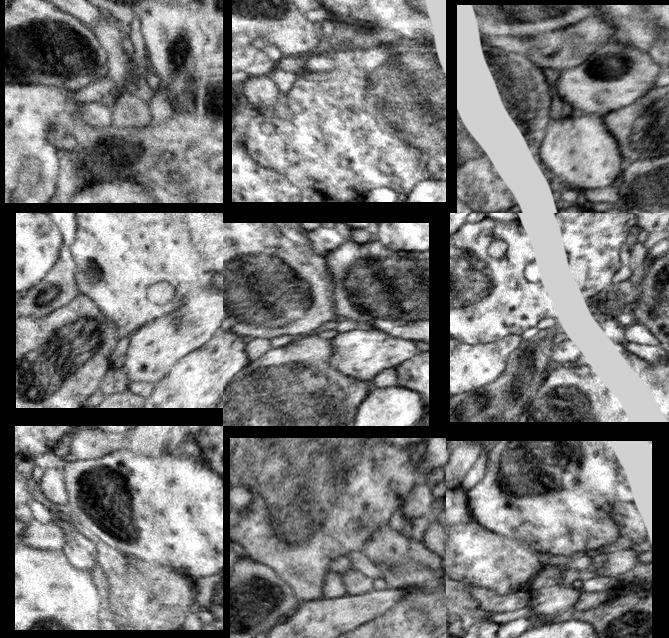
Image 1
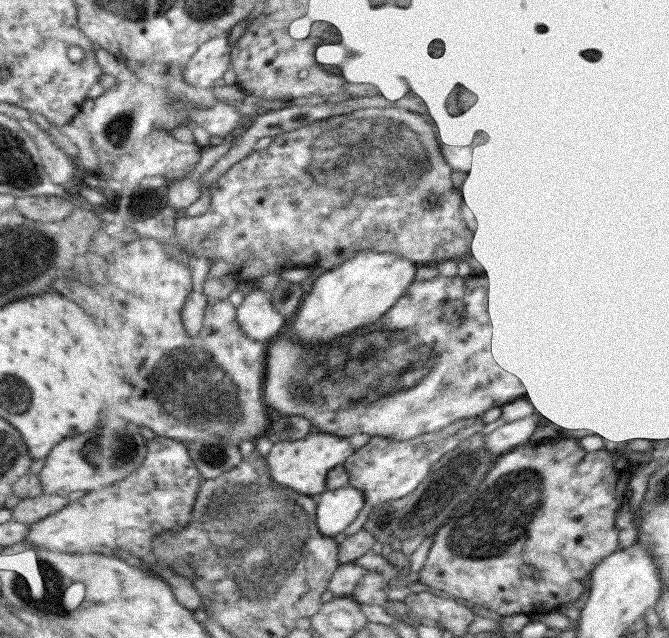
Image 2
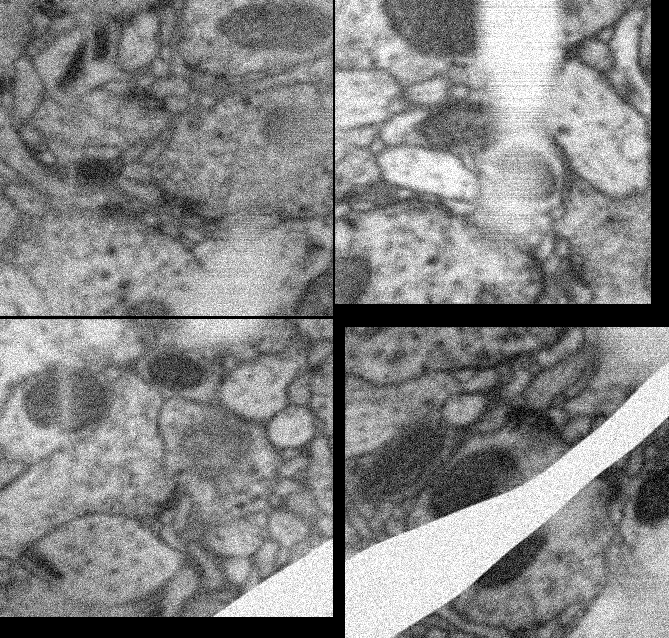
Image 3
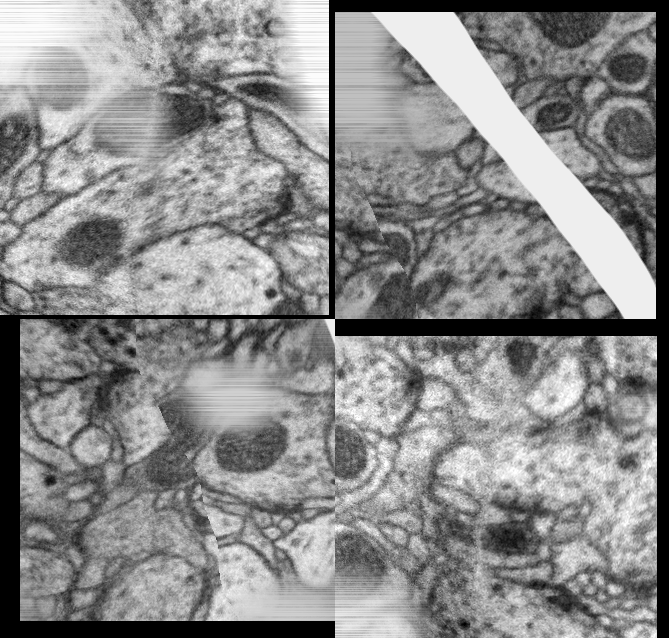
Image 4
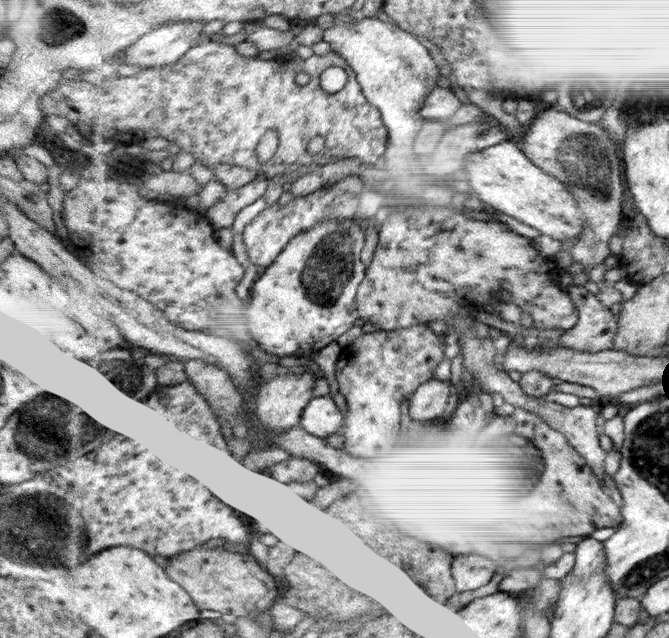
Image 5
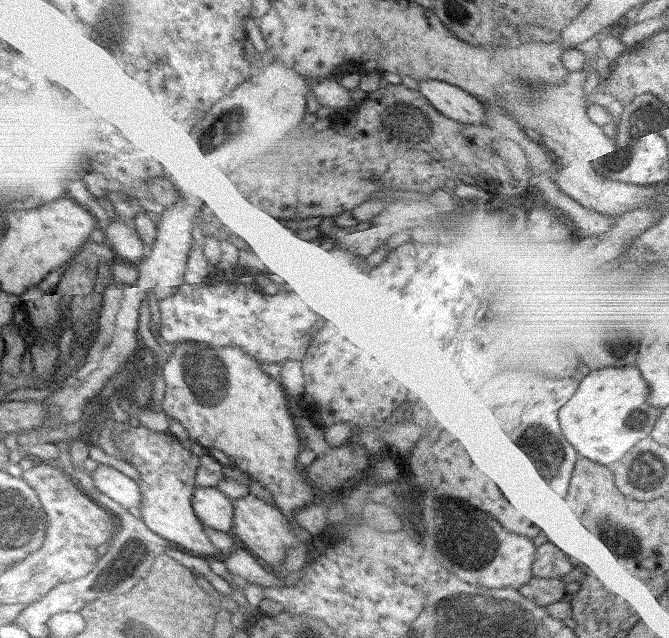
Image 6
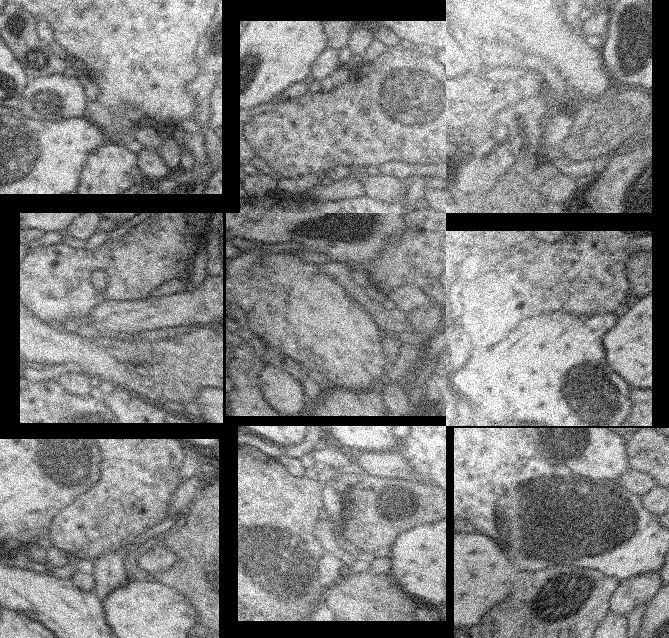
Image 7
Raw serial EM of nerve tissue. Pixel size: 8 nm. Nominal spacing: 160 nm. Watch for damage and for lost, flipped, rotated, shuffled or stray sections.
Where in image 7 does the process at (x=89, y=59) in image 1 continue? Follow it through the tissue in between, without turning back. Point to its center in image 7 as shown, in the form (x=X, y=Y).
(x=640, y=49)

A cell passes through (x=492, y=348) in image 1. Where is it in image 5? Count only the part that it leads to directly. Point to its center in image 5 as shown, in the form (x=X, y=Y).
(x=371, y=378)

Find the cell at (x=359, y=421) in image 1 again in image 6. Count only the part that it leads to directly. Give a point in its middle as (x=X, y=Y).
(x=212, y=510)

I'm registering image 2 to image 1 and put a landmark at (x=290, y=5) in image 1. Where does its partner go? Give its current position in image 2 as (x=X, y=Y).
(x=210, y=103)

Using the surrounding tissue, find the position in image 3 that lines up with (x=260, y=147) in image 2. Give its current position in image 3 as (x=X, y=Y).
(x=198, y=119)

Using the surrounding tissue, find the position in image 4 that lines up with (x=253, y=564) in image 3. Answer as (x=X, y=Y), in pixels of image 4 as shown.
(x=63, y=600)

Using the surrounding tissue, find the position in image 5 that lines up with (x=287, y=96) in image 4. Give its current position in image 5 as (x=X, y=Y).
(x=230, y=357)

